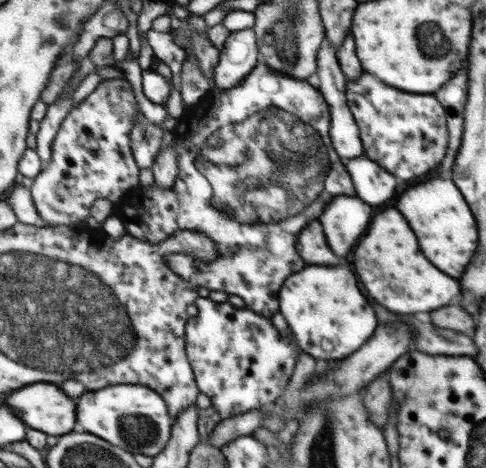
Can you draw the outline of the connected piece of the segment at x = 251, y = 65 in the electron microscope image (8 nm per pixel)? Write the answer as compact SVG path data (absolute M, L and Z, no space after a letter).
M252 28L232 31L220 50L220 61L213 72L213 89L233 89L256 68L259 60L255 31Z

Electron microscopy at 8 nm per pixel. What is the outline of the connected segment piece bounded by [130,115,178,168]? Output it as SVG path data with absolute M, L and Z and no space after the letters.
M169 117L163 124L154 124L147 118L133 122L130 133L131 149L139 168L151 168L162 144L162 135L172 131L178 118Z

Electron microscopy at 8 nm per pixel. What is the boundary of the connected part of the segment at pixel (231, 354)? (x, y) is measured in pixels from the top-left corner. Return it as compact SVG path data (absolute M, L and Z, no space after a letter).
M198 297L197 300L195 305L198 314L191 317L186 324L185 339L189 362L194 368L194 375L197 376L198 388L209 396L211 407L218 410L220 418L217 420L236 417L262 406L274 406L274 401L283 394L298 364L296 346L282 333L278 333L270 318L265 318L264 315L248 308L231 306L228 302L218 304L212 302L209 297Z

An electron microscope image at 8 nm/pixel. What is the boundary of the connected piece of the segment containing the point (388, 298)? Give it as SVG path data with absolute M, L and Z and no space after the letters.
M388 208L372 218L366 236L354 250L354 266L366 292L394 314L430 312L460 296L459 281L442 274L420 252L418 240L396 208Z

